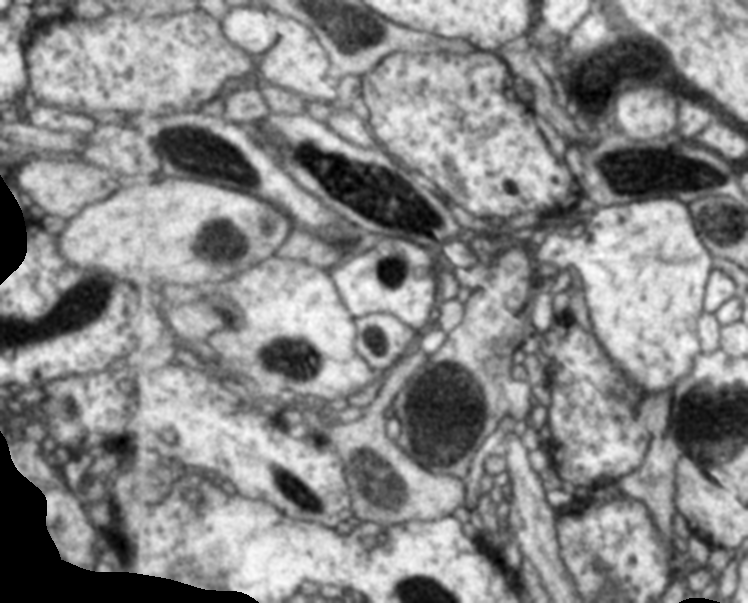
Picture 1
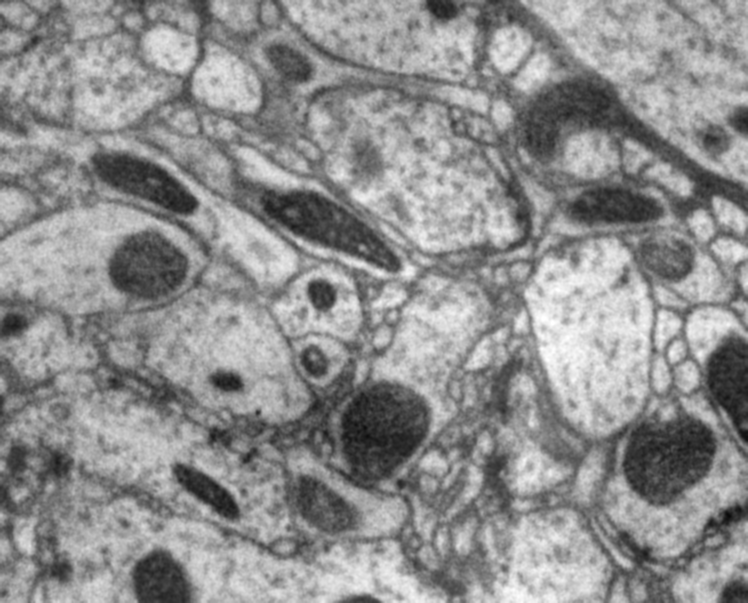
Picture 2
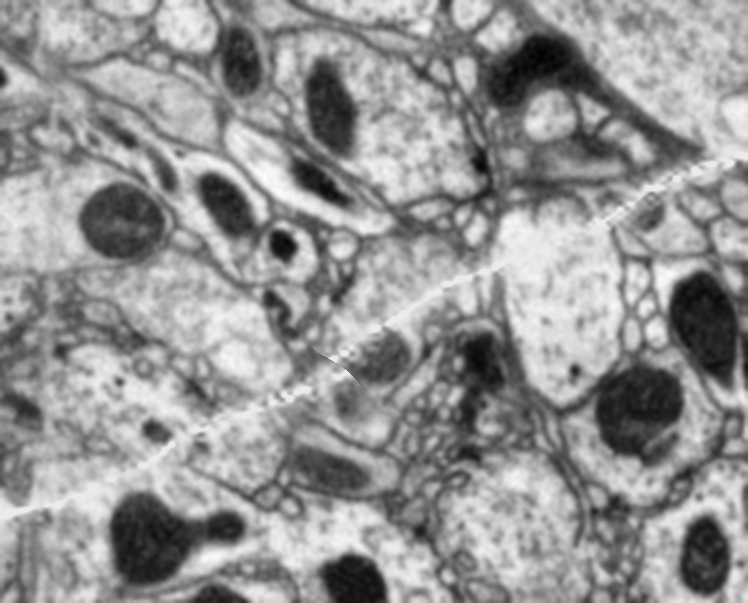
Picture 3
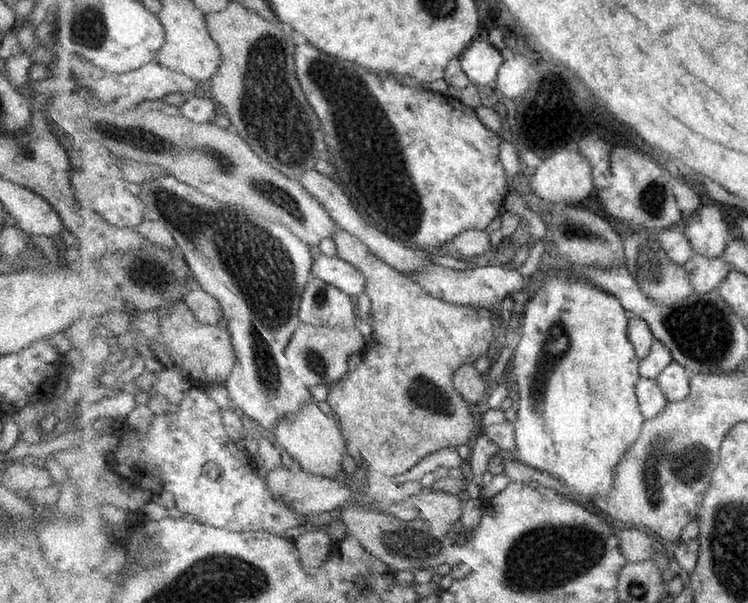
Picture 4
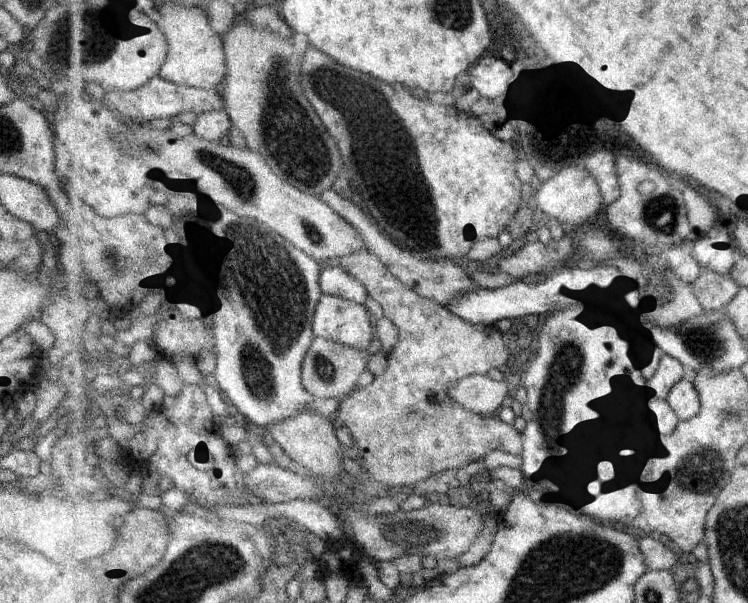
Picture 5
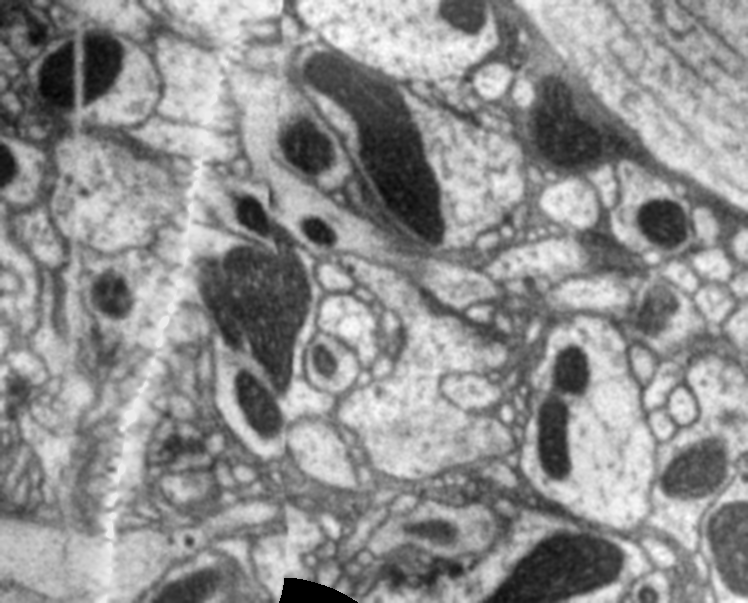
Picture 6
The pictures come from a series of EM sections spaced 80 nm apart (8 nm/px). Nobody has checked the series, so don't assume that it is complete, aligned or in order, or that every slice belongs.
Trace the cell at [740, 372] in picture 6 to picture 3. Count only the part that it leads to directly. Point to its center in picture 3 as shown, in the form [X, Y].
[653, 420]

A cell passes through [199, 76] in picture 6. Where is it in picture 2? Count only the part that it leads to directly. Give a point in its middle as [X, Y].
[224, 82]

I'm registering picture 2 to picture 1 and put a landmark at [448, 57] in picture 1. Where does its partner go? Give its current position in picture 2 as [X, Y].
[395, 94]

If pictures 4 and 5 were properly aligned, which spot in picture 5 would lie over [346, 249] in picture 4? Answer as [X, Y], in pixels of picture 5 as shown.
[358, 260]

